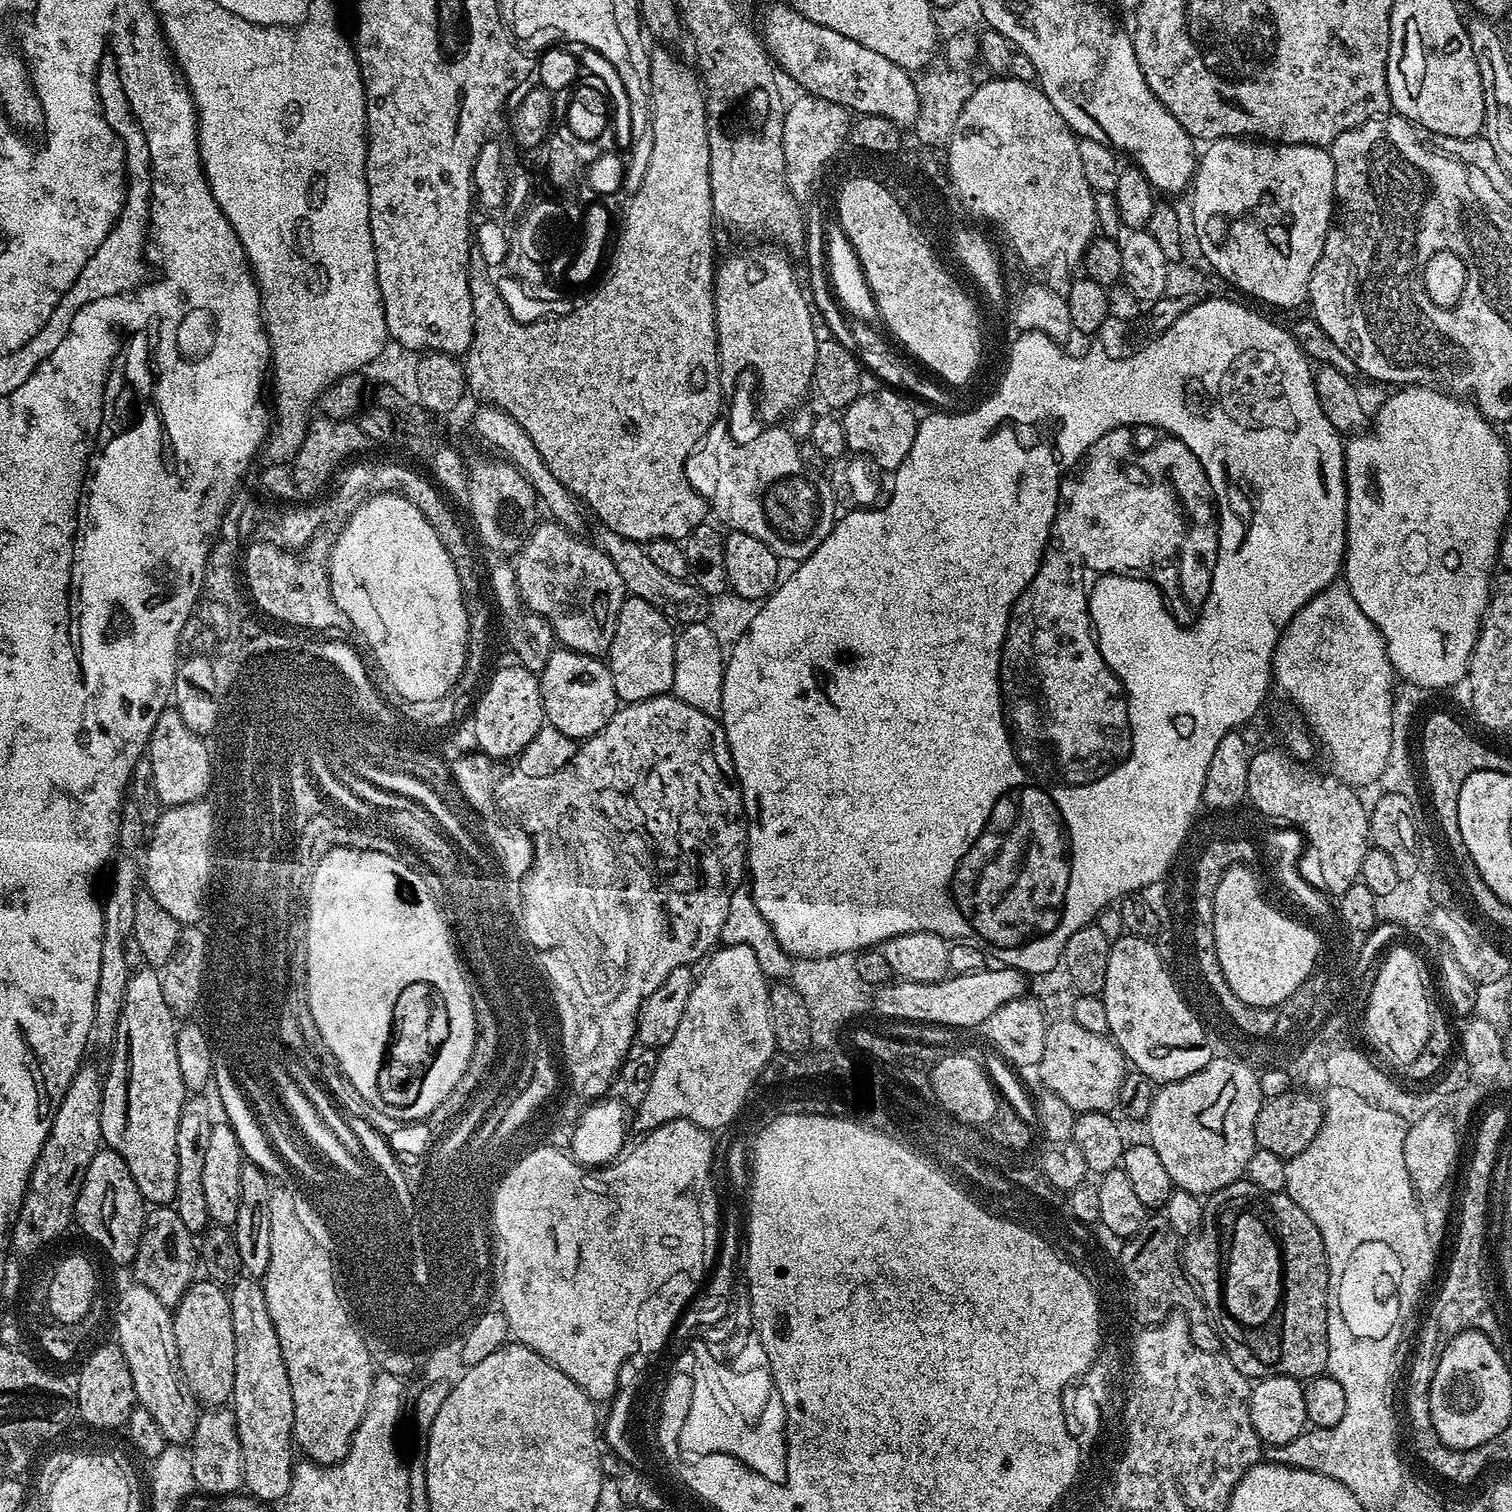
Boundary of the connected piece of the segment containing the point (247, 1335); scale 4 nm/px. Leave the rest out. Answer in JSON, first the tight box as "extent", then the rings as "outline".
{"extent":[228,1279,294,1501],"outline":[[[259,1279],[233,1280],[228,1301],[232,1307],[236,1339],[230,1411],[236,1418],[242,1450],[243,1487],[247,1495],[258,1501],[283,1501],[290,1490],[294,1467],[294,1398],[290,1390],[290,1378],[286,1374],[286,1362],[282,1358],[282,1346],[278,1346],[278,1334],[266,1306],[264,1285]]]}

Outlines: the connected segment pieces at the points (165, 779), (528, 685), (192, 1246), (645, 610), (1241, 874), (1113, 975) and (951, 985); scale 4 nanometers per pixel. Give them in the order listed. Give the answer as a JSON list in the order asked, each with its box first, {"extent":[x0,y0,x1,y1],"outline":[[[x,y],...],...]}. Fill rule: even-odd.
[{"extent":[146,710,213,808],"outline":[[[166,710],[158,718],[158,722],[154,722],[154,730],[152,737],[148,740],[146,755],[153,766],[154,788],[164,808],[173,808],[179,804],[189,804],[195,800],[205,799],[209,794],[208,787],[213,787],[212,765],[208,763],[207,757],[198,760],[196,758],[196,766],[192,766],[192,758],[186,758],[186,766],[184,760],[178,756],[182,752],[200,752],[196,746],[196,734],[194,730],[190,730],[190,726],[186,726],[186,722],[182,722],[182,714],[178,714],[174,710]],[[158,754],[172,754],[172,758],[160,758]],[[160,760],[166,760],[160,764]]]},{"extent":[472,663,544,758],"outline":[[[509,663],[509,668],[500,668],[483,685],[484,693],[476,704],[476,713],[472,716],[472,732],[476,735],[476,744],[481,753],[489,758],[496,756],[519,757],[520,751],[538,734],[544,719],[544,703],[540,697],[540,682],[537,673]]]},{"extent":[130,1206,198,1310],"outline":[[[152,1206],[147,1209],[144,1217],[144,1229],[138,1242],[136,1259],[130,1265],[136,1271],[135,1279],[146,1286],[162,1306],[169,1310],[177,1304],[190,1290],[190,1286],[198,1279],[198,1240],[178,1218],[175,1207]]]},{"extent":[606,595,676,704],"outline":[[[631,595],[624,599],[616,619],[614,642],[610,642],[606,653],[606,663],[612,675],[617,701],[637,704],[671,693],[676,638],[673,622],[661,609]]]},{"extent":[1213,866,1322,1009],"outline":[[[1233,866],[1225,870],[1213,894],[1213,942],[1216,943],[1218,962],[1221,964],[1222,974],[1230,990],[1244,1003],[1252,1007],[1279,1009],[1288,998],[1299,988],[1302,978],[1310,961],[1318,958],[1318,950],[1322,947],[1322,940],[1316,937],[1312,928],[1283,916],[1266,897],[1260,893],[1260,884],[1248,866]]]},{"extent":[1102,935,1213,1082],"outline":[[[1122,935],[1111,941],[1110,958],[1106,962],[1106,982],[1102,999],[1106,1008],[1107,1035],[1115,1040],[1125,1061],[1135,1071],[1146,1074],[1154,1082],[1181,1080],[1206,1066],[1213,1055],[1203,1026],[1180,996],[1168,968],[1159,957],[1158,950],[1146,937]]]},{"extent":[874,966,1026,1029],"outline":[[[988,966],[982,972],[971,972],[961,976],[952,974],[948,979],[938,982],[910,982],[897,979],[875,989],[874,1008],[876,1006],[882,1014],[880,1016],[884,1018],[917,1021],[944,1028],[946,1026],[979,1029],[986,1022],[986,1018],[1000,1006],[1019,1000],[1025,995],[1024,980],[1026,981],[1025,973],[1016,968],[1003,966]]]}]

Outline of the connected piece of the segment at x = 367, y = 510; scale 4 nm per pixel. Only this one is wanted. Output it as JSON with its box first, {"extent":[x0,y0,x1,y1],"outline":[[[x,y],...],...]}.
{"extent":[328,492,468,704],"outline":[[[387,492],[365,501],[355,512],[351,513],[347,523],[339,532],[336,544],[328,558],[328,581],[334,594],[334,602],[338,602],[338,606],[346,614],[346,618],[350,618],[353,629],[364,635],[369,650],[376,655],[375,663],[378,667],[388,671],[384,680],[393,691],[410,703],[416,704],[447,697],[452,692],[451,688],[453,690],[457,687],[460,676],[464,673],[464,663],[468,657],[468,608],[464,604],[465,587],[459,582],[458,570],[455,569],[454,562],[451,561],[445,547],[439,542],[430,522],[418,510],[418,506],[414,506],[413,502],[408,501],[402,495],[395,494],[395,492]]]}

